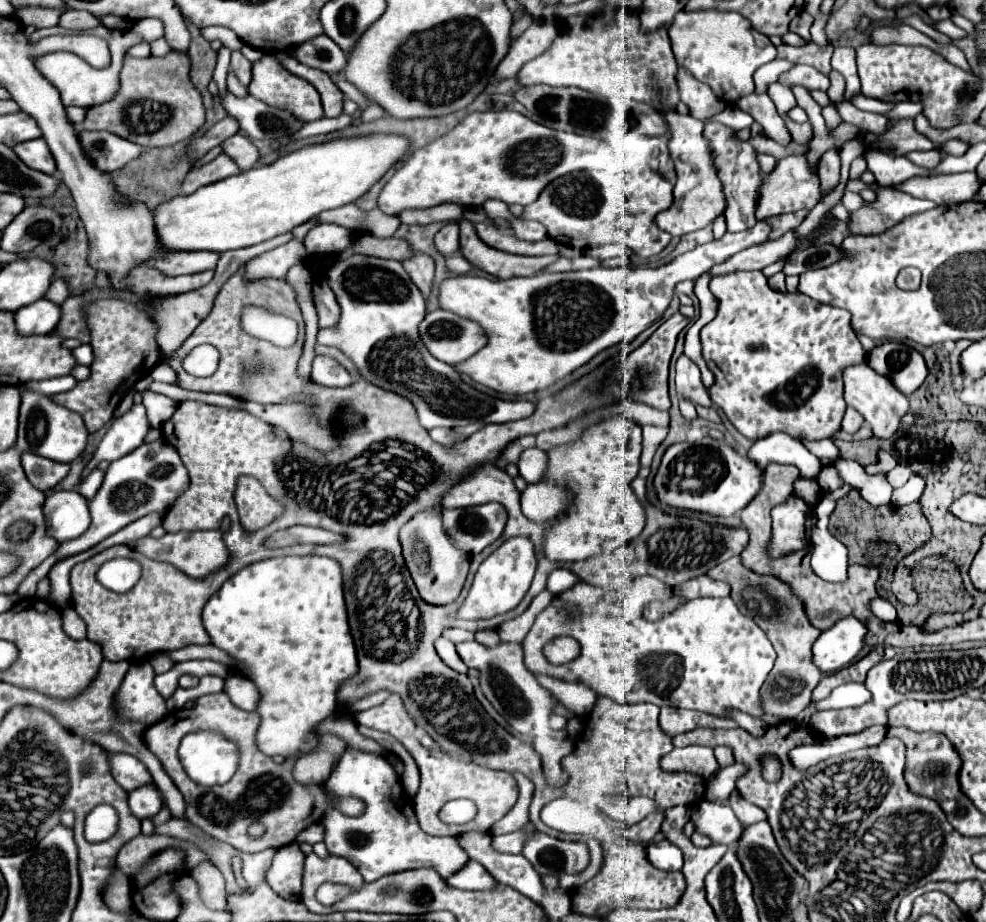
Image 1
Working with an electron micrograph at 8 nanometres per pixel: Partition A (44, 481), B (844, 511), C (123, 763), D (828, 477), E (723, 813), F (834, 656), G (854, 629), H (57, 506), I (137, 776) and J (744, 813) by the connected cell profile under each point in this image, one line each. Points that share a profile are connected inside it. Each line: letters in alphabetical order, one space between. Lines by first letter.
A
B
C I
D
E
F G
H
J

